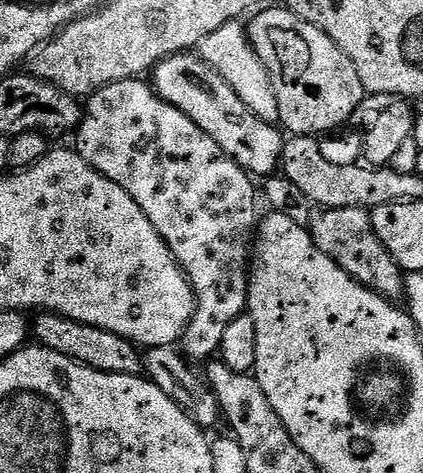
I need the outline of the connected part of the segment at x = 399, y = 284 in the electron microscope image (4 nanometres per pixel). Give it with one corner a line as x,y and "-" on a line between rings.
318,208
310,216
307,228
315,239
319,251
323,251
323,255
335,259
335,263
339,263
339,267
343,267
343,271
347,271
347,275
351,275
351,279
363,283
363,287
375,291
380,297
386,297
389,301
397,303
405,295
406,274
401,265
395,263
391,251
387,251
387,247
383,247
383,239
379,239
379,235
375,235
373,219
374,214
367,209

